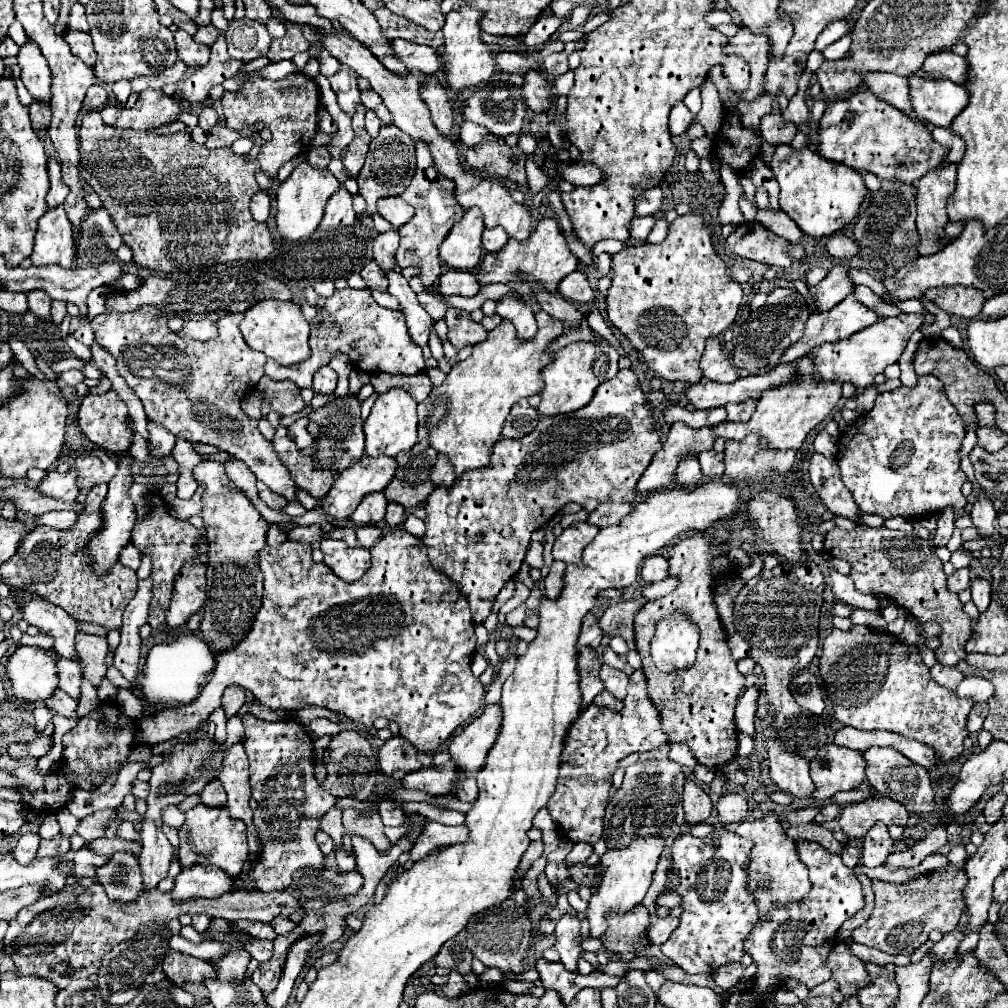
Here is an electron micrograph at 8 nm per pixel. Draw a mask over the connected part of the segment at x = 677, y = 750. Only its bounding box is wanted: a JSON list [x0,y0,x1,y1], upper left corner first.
[669,744,697,768]

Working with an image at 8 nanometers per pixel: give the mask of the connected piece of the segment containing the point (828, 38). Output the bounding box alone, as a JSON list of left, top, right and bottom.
[815,20,849,52]

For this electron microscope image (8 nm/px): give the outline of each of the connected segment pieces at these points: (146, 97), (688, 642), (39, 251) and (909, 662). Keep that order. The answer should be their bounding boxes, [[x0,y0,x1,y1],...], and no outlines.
[[101,88,181,130],[651,614,698,672],[31,206,75,268],[819,626,973,768]]

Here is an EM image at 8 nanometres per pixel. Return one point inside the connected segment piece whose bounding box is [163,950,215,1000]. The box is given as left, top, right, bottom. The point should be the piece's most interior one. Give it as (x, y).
(183, 970)

